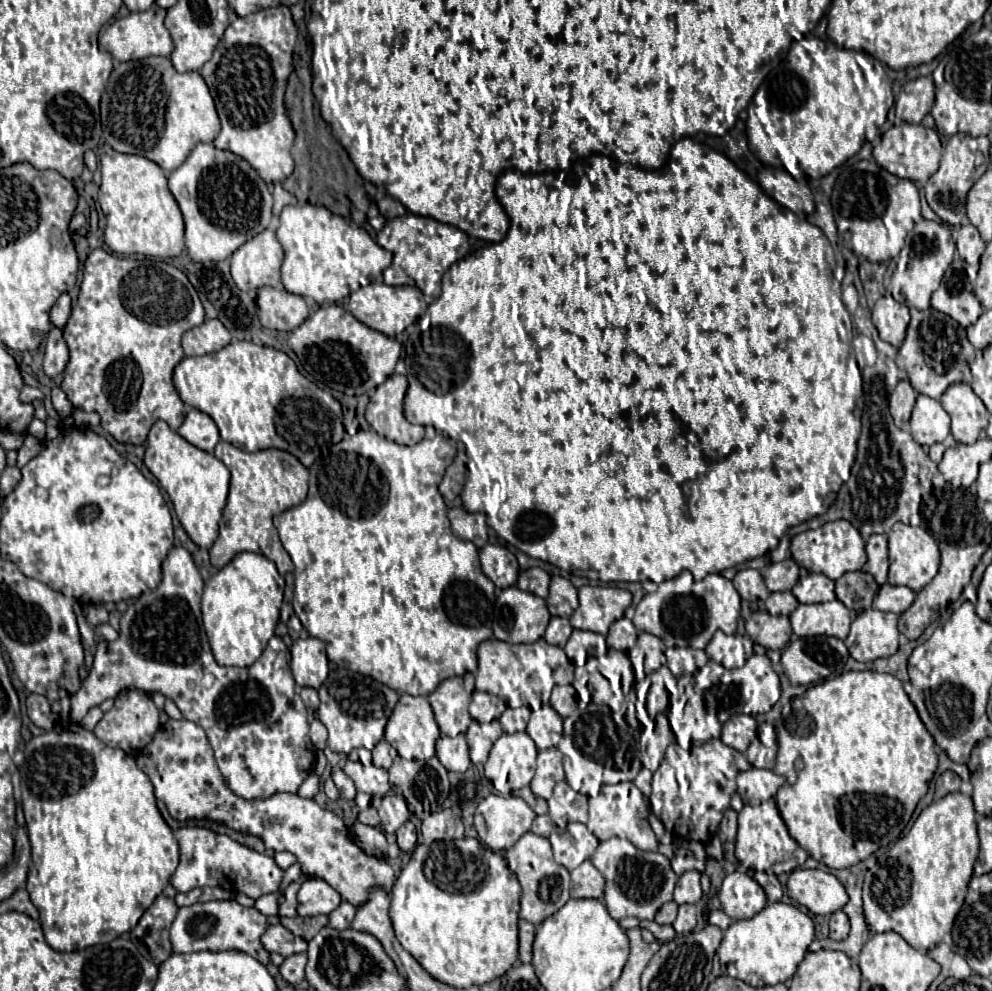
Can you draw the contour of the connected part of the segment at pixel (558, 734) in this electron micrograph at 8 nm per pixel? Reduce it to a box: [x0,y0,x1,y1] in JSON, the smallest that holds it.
[526,705,562,749]

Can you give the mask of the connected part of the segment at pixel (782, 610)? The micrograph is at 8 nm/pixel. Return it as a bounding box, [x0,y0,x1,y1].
[766,591,800,615]

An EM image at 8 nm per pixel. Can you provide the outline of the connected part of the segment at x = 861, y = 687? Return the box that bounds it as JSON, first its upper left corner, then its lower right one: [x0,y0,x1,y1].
[774,671,938,869]

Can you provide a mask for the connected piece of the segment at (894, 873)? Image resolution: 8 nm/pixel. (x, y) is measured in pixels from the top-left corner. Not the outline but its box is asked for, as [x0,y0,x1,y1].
[862,793,976,951]

